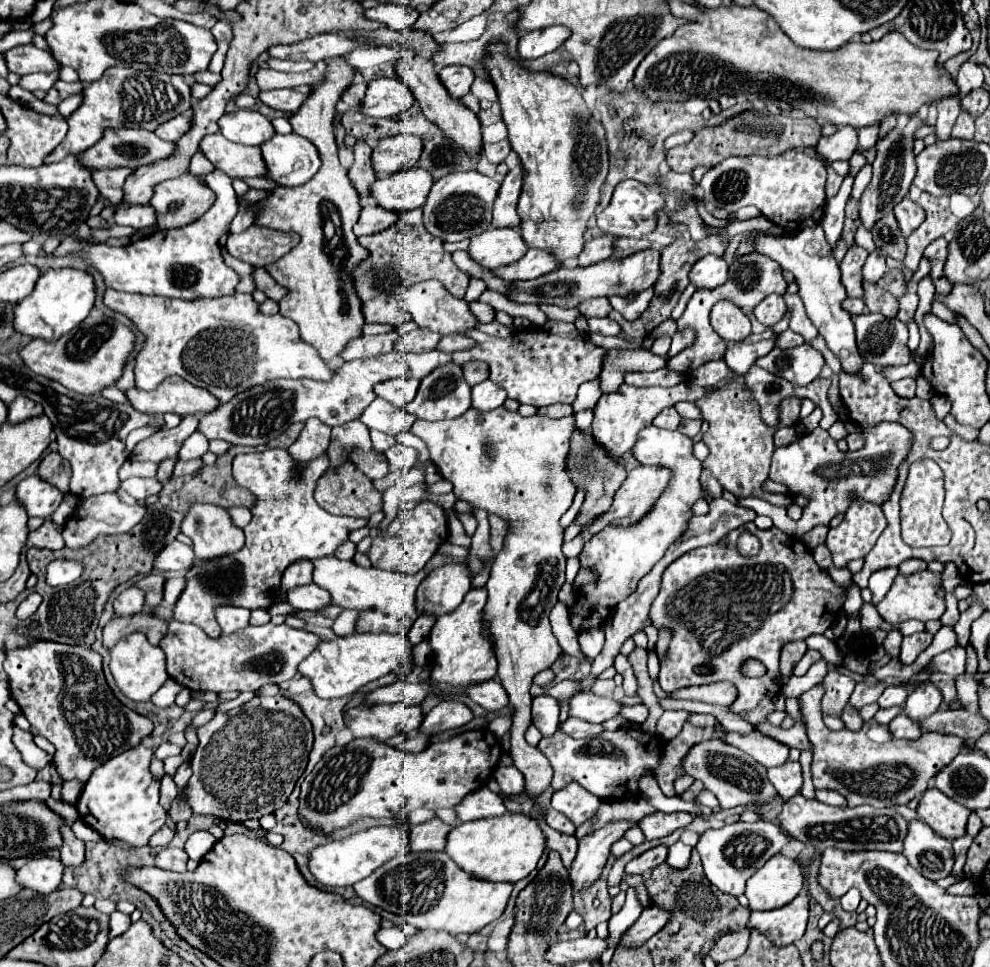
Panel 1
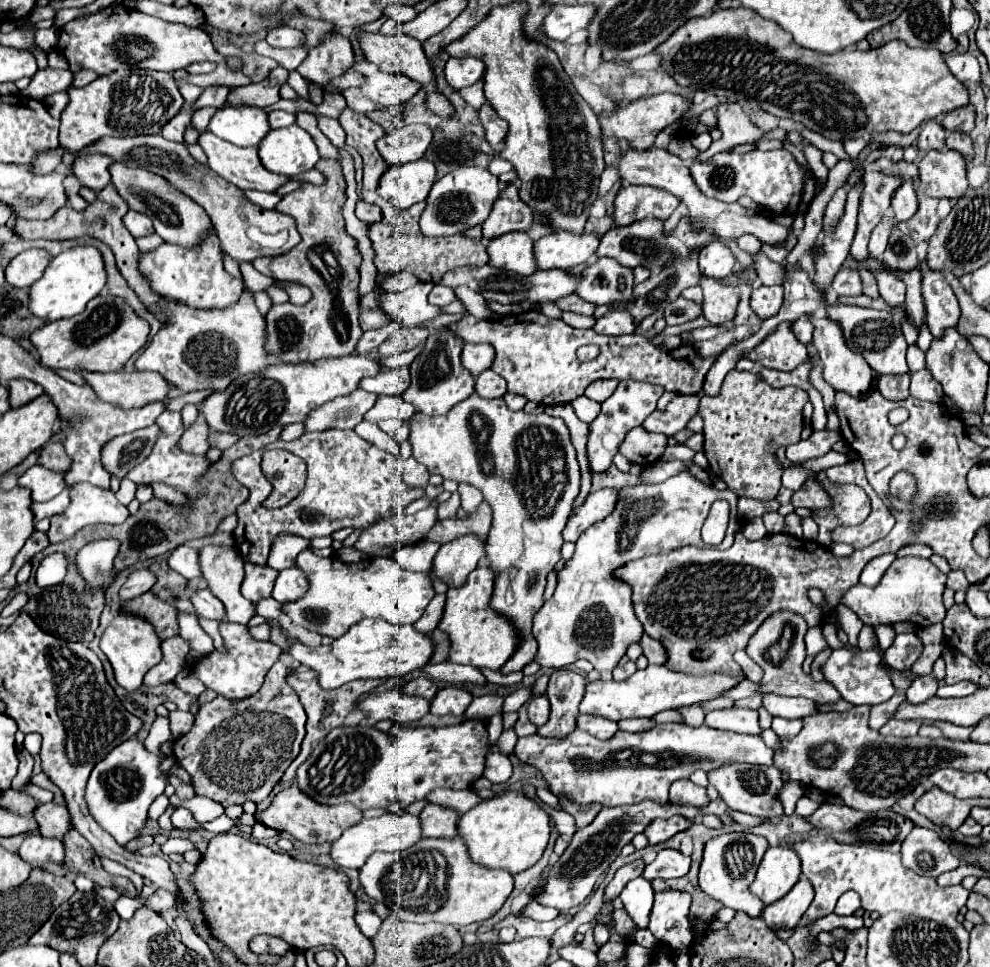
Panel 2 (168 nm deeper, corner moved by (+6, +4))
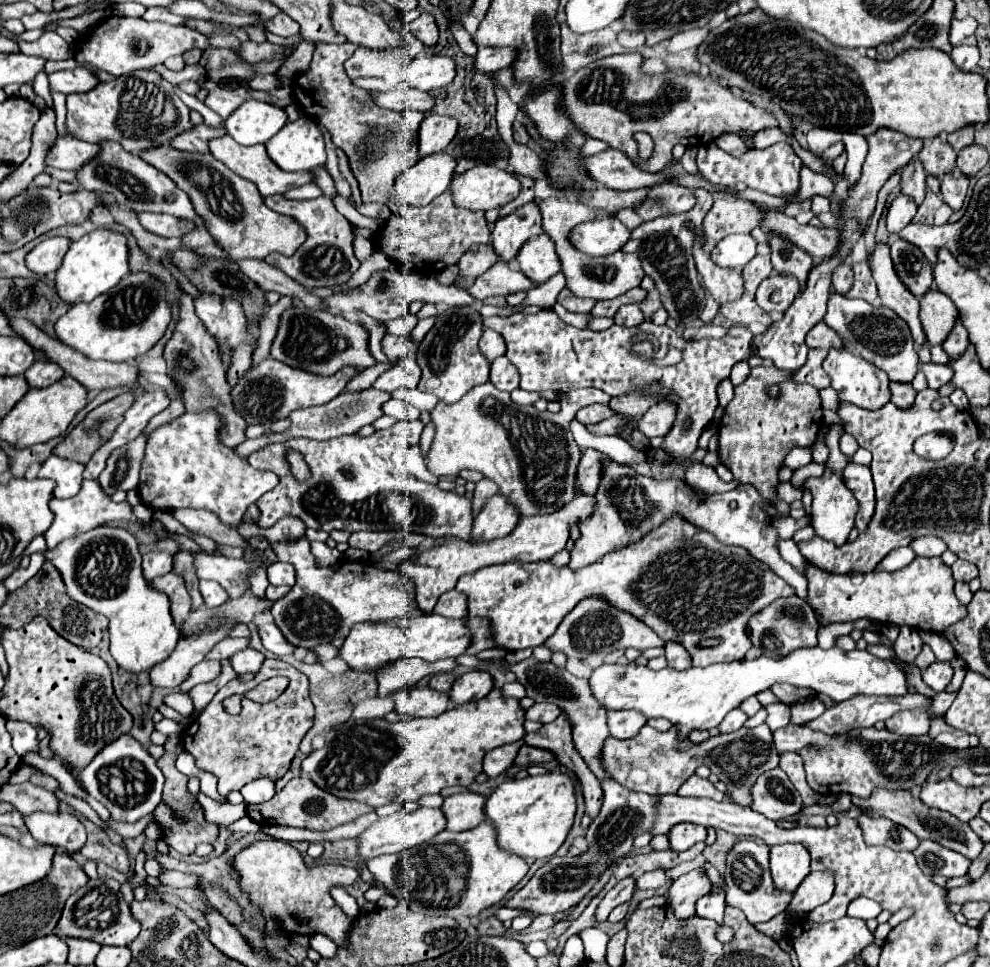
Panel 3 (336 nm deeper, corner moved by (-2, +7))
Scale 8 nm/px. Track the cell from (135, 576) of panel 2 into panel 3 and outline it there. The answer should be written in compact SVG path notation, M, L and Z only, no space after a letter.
M154 550L154 552L146 552L144 554L144 578L148 582L152 582L158 576L164 576L172 570L172 554L162 552L162 550Z

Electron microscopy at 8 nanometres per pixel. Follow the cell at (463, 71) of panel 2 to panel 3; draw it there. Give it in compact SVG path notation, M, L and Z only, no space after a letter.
M512 46L480 48L478 56L474 58L474 64L476 64L476 70L480 70L484 74L492 74L502 68L508 68L514 58L516 58L516 48L512 48Z

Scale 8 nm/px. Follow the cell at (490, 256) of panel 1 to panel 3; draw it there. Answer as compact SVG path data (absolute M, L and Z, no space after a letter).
M540 234L532 238L532 242L526 242L520 254L516 256L516 262L518 262L518 268L534 284L542 284L550 280L554 274L562 272L560 258L554 250L554 242L546 234Z

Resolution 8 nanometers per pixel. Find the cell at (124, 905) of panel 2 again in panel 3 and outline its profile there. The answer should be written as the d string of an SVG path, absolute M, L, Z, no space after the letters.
M163 869L159 880L162 885L172 888L201 887L200 878L197 874L186 874L176 870Z

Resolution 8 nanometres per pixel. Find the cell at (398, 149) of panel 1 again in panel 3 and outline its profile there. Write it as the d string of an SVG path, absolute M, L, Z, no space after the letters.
M430 114L420 126L420 156L444 150L458 132L458 120L450 116Z

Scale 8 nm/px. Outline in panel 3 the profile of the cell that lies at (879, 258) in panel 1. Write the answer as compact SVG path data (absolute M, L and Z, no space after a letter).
M900 194L900 196L892 202L892 206L890 206L890 210L888 210L888 216L886 216L886 228L888 228L890 236L898 234L908 222L912 222L916 210L918 210L916 202L914 202L912 198L908 198L906 194Z

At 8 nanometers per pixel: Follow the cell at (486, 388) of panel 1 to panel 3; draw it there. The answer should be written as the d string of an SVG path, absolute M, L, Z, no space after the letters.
M500 356L492 362L492 370L490 370L490 382L498 388L498 390L506 390L512 392L518 388L518 370L516 366L506 358Z

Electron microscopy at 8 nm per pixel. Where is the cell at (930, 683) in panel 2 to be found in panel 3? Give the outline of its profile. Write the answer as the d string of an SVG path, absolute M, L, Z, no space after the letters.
M936 660L934 664L930 664L924 672L922 672L922 678L924 682L934 690L934 692L944 692L944 688L950 684L952 680L952 664L950 662L940 662Z

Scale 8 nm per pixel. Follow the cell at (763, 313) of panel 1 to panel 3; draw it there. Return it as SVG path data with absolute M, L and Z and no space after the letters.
M772 274L756 292L756 302L764 312L786 312L800 292L800 284L794 276Z

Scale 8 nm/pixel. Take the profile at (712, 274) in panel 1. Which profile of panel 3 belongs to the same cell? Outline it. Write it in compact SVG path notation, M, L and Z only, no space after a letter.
M732 234L716 244L712 260L724 268L744 268L756 256L756 240L750 234Z

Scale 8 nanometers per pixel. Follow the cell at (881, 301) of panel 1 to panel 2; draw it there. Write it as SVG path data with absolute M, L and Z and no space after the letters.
M840 269L832 281L832 289L838 295L858 297L858 295L862 295L862 279L860 279L858 271L854 271L854 269Z

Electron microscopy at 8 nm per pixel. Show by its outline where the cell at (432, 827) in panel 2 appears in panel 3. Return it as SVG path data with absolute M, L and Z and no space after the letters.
M462 792L446 798L442 810L448 818L448 830L464 832L482 824L486 820L484 804L486 804L486 796L476 792Z

